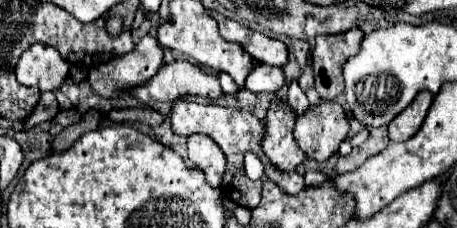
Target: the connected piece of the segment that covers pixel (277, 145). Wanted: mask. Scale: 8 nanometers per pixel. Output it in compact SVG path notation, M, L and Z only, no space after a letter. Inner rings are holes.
M271 102L265 118L267 134L263 138L263 152L283 172L295 170L297 164L303 162L305 152L297 148L297 142L293 140L293 126L295 126L297 114L287 102Z

